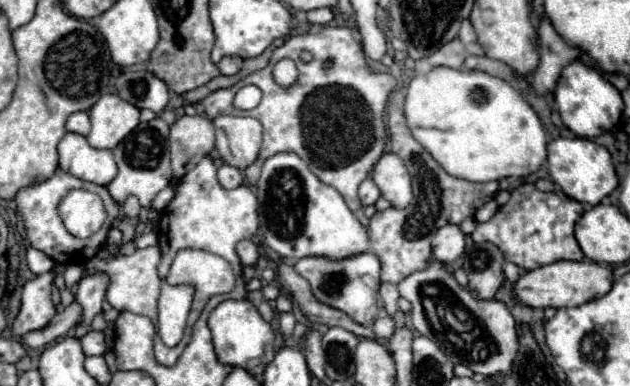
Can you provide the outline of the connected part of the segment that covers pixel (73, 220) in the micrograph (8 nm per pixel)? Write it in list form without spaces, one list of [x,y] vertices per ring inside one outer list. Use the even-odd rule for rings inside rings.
[[[85,189],[69,191],[59,203],[59,213],[67,231],[79,239],[97,233],[101,221],[105,221],[105,209],[101,199]]]

